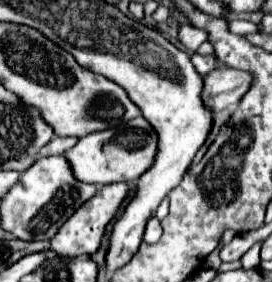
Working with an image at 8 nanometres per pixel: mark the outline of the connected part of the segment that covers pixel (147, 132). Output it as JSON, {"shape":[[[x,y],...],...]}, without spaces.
{"shape":[[[134,118],[126,124],[94,132],[78,140],[74,148],[70,148],[70,166],[74,168],[74,176],[82,182],[90,184],[114,184],[114,182],[134,182],[146,170],[152,168],[158,154],[158,134],[150,126],[146,118]]]}

